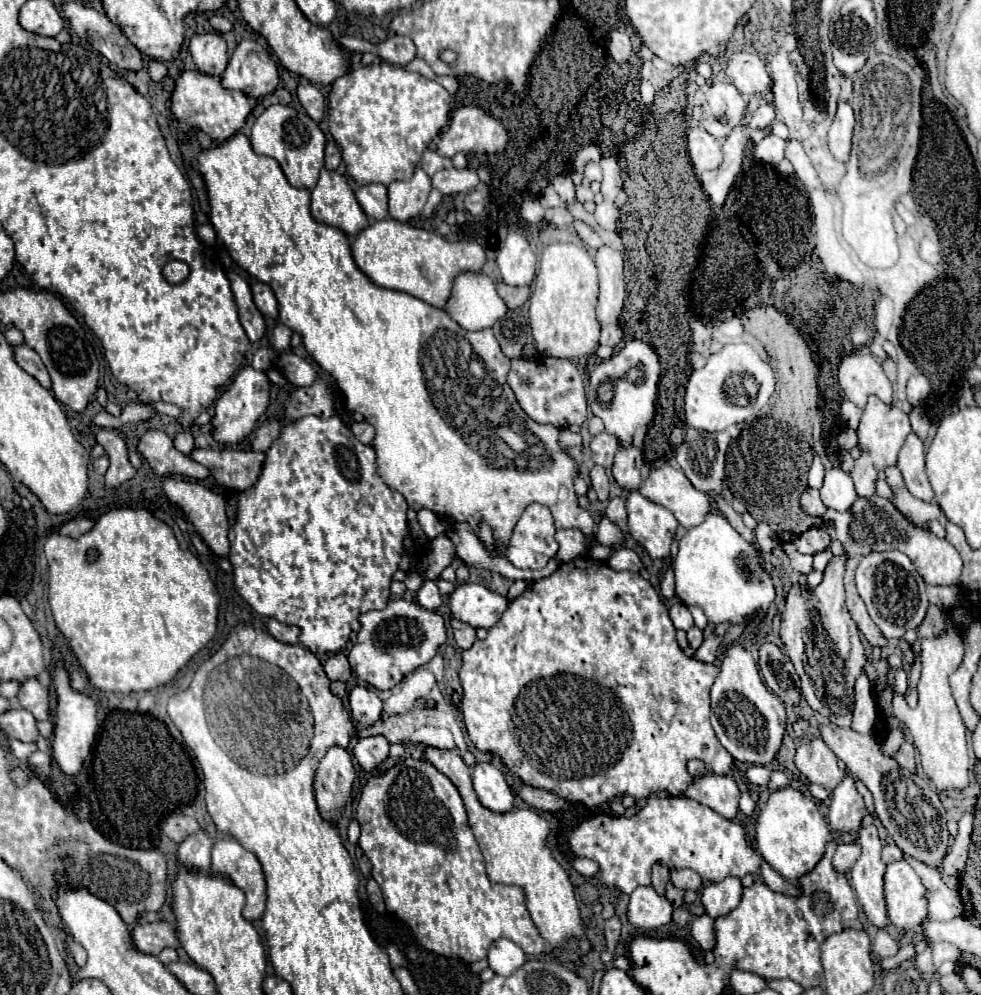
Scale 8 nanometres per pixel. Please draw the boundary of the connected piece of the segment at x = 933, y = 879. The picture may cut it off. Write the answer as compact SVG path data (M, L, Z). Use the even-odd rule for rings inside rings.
M909 854L905 856L905 860L913 866L917 876L921 878L921 884L925 884L929 920L951 920L951 918L963 914L963 904L961 904L959 892L955 888L949 888L933 866L929 866L921 860L913 860L913 856L909 856Z

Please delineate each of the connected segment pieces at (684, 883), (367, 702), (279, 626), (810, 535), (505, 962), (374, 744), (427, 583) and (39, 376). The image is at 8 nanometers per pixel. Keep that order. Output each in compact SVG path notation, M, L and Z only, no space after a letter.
M671 870L671 882L675 888L697 892L703 886L703 878L693 870Z
M355 686L349 692L349 706L351 706L353 720L361 722L363 726L371 726L377 720L381 720L383 702L373 690L369 690L365 686Z
M271 618L267 622L267 630L269 630L271 636L275 636L277 640L281 640L285 644L297 644L299 642L299 634L301 634L301 630L297 626L289 626L289 624L277 622L275 618Z
M809 528L807 532L803 532L795 544L797 544L797 550L803 552L803 554L817 554L817 552L823 552L825 548L829 548L829 534L821 528Z
M507 938L495 940L489 950L489 968L499 976L511 976L525 962L525 952Z
M383 736L373 738L359 738L359 742L353 748L353 756L357 758L359 766L367 772L375 770L389 754L389 742Z
M423 580L421 588L417 590L417 602L427 610L437 610L441 606L441 594L435 580Z
M21 344L21 346L13 346L13 358L15 362L27 372L31 374L43 388L51 388L51 380L49 380L49 374L45 370L45 364L41 362L39 354L35 350L31 350L27 344Z

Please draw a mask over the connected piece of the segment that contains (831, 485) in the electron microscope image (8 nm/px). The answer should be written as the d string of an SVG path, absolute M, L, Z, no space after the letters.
M831 468L825 472L825 482L821 486L821 500L827 508L833 510L849 510L851 504L857 500L857 492L853 480L841 468Z

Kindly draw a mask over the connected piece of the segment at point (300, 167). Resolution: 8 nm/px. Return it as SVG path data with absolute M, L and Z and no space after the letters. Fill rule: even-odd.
M281 104L265 108L251 128L251 144L257 154L271 156L281 164L291 186L309 188L309 190L315 188L319 170L323 168L325 134L321 132L319 124L311 120L305 112L293 106L281 106Z

